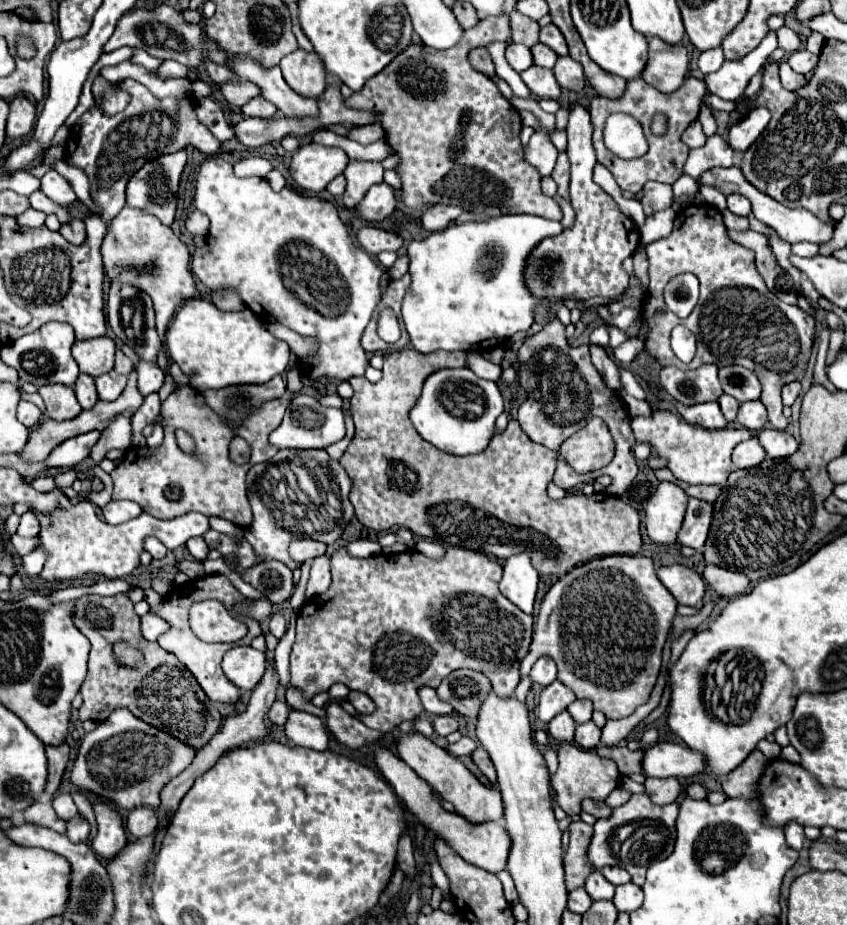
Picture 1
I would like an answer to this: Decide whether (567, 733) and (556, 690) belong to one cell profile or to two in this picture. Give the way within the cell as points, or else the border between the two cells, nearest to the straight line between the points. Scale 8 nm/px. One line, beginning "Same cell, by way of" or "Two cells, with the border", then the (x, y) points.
Two cells, with the border (544, 726), (546, 726), (553, 718), (557, 717), (557, 714), (560, 714), (561, 712), (563, 712), (563, 710), (567, 709)

